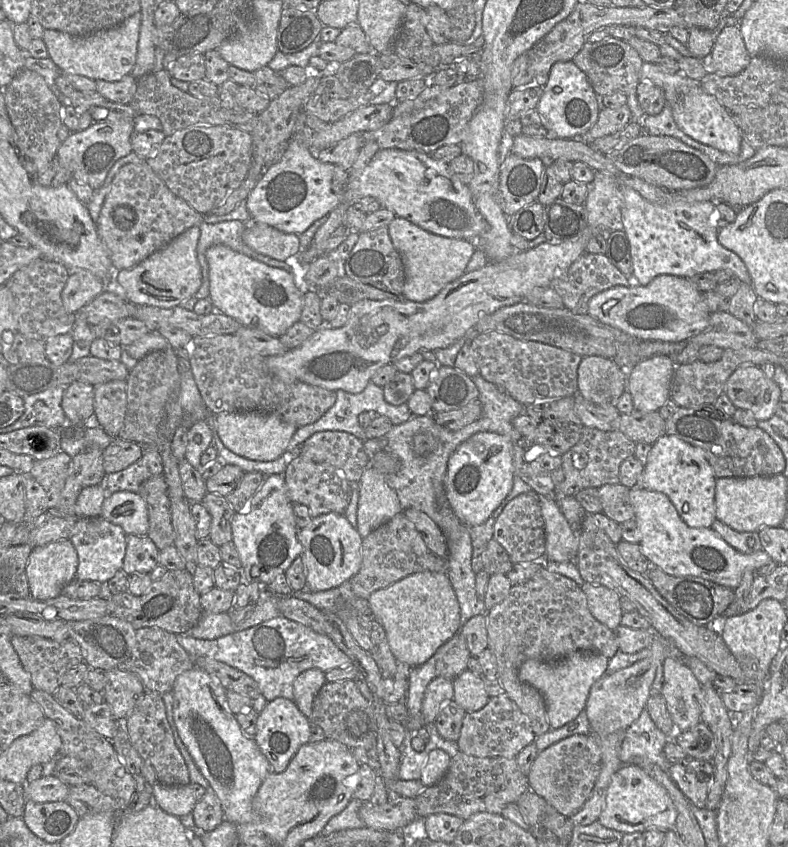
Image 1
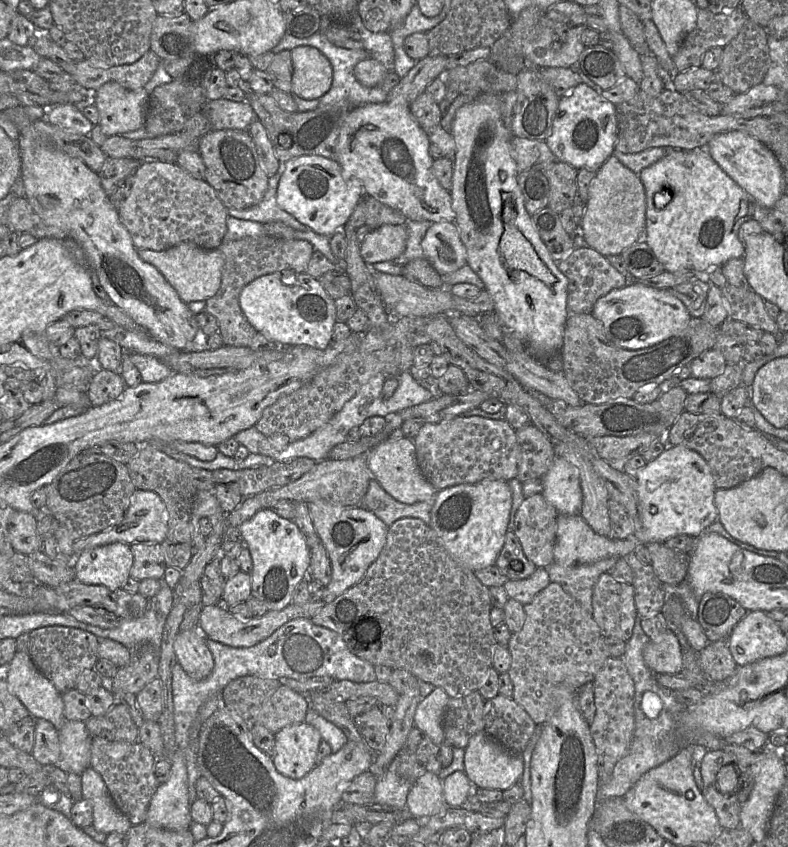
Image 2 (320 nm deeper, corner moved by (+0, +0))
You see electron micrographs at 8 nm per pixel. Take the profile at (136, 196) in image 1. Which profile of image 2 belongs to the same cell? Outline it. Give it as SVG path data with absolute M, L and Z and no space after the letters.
M161 161L142 162L133 173L129 195L117 211L134 247L153 251L166 250L181 242L191 242L204 249L218 249L226 233L226 219L229 216L228 208L210 184L192 177L173 162Z

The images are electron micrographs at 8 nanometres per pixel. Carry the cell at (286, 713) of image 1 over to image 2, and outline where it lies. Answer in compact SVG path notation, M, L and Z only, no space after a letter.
M302 722L284 727L275 735L271 756L276 770L291 779L301 779L315 766L322 741L319 731Z

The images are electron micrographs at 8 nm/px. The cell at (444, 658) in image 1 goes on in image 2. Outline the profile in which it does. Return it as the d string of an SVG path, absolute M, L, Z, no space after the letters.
M402 518L388 528L385 545L377 559L367 569L364 577L332 602L322 607L310 620L315 625L328 628L339 634L351 653L373 666L383 665L392 670L404 669L418 680L442 688L450 698L457 698L469 692L478 691L483 685L483 678L487 670L492 666L497 642L493 636L493 626L490 622L491 608L489 588L480 583L474 571L459 565L448 555L438 542L433 529L420 519Z

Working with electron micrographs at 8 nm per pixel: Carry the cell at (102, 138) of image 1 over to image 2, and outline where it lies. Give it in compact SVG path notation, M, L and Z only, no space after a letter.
M114 81L95 92L101 131L107 137L122 135L144 127L149 94L143 88L129 90Z

